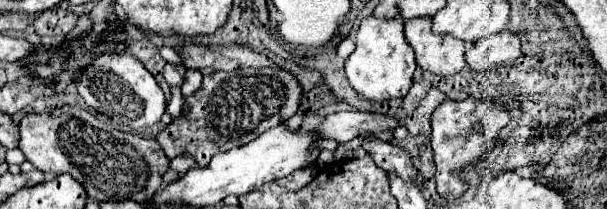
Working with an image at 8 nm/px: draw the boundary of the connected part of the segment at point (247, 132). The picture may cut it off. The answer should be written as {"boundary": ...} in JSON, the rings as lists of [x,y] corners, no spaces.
{"boundary":[[[239,69],[233,73],[215,71],[203,77],[201,91],[189,97],[189,113],[205,113],[205,123],[209,129],[209,139],[219,145],[221,151],[233,149],[235,145],[245,145],[247,141],[259,137],[263,131],[283,123],[293,117],[299,107],[301,85],[295,77],[281,69]]]}

